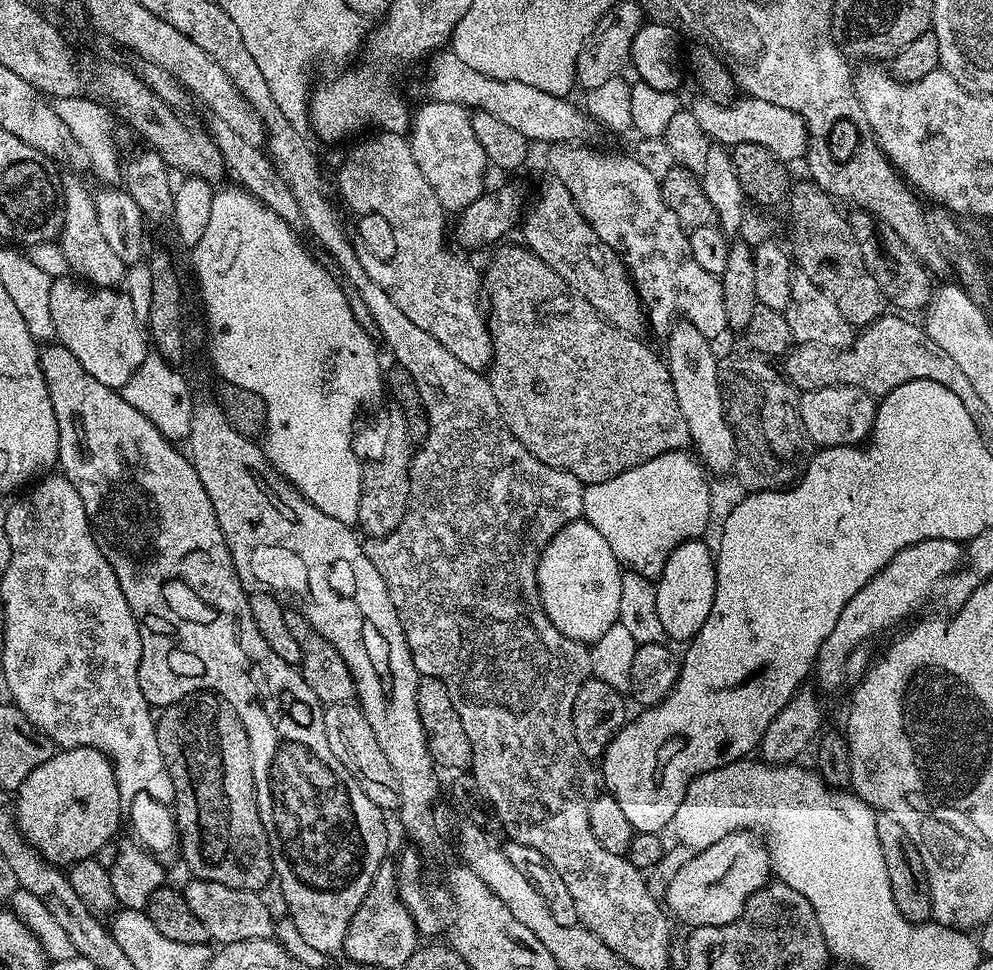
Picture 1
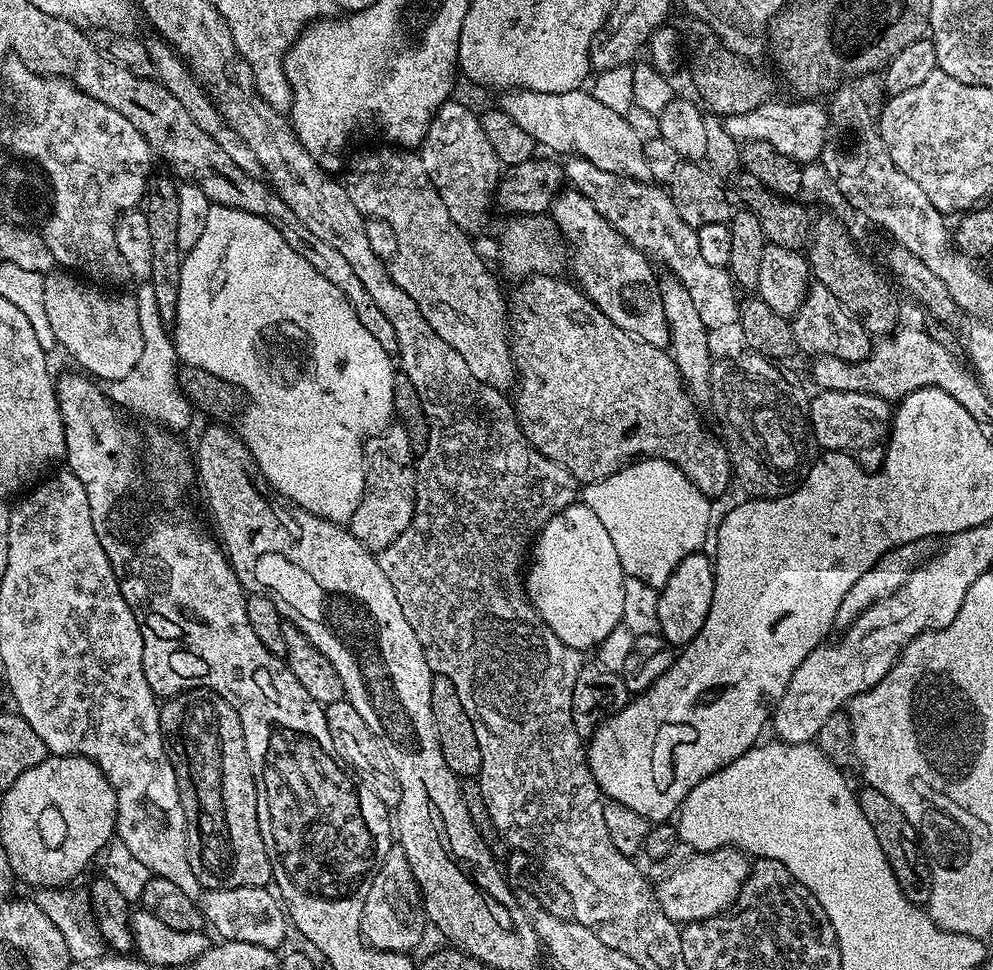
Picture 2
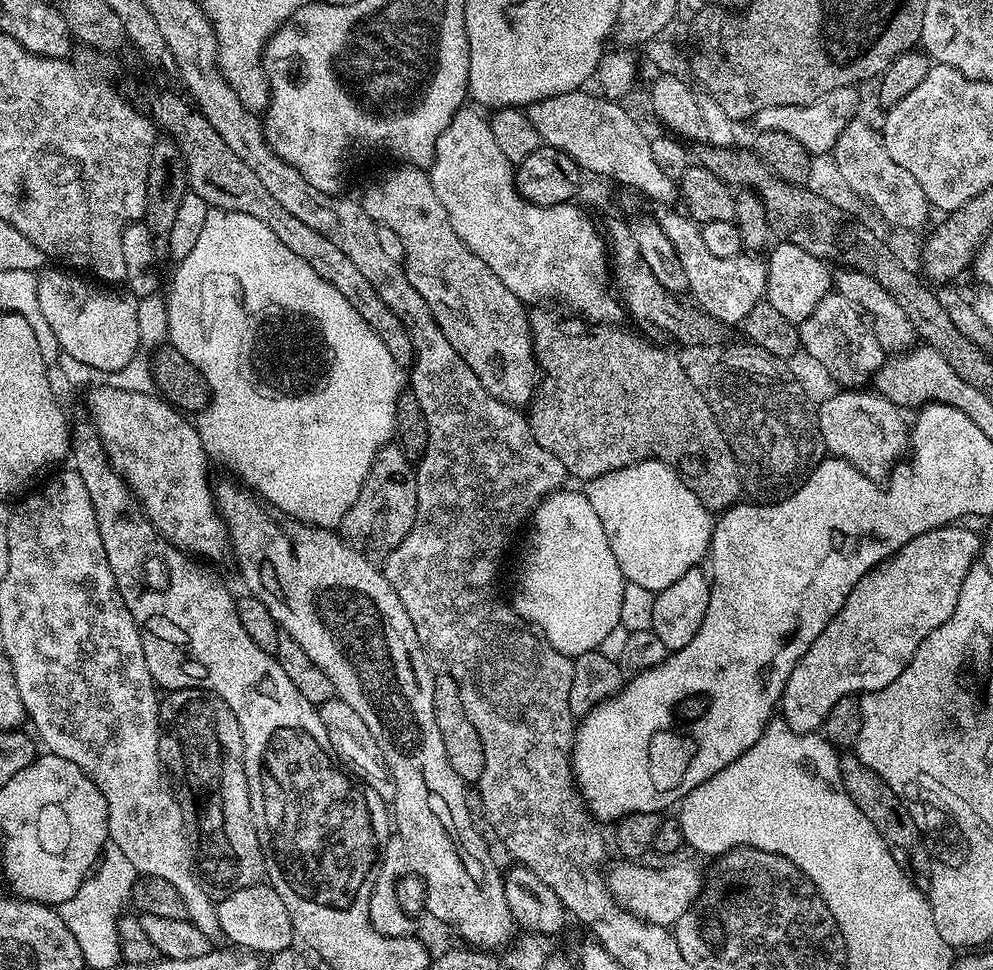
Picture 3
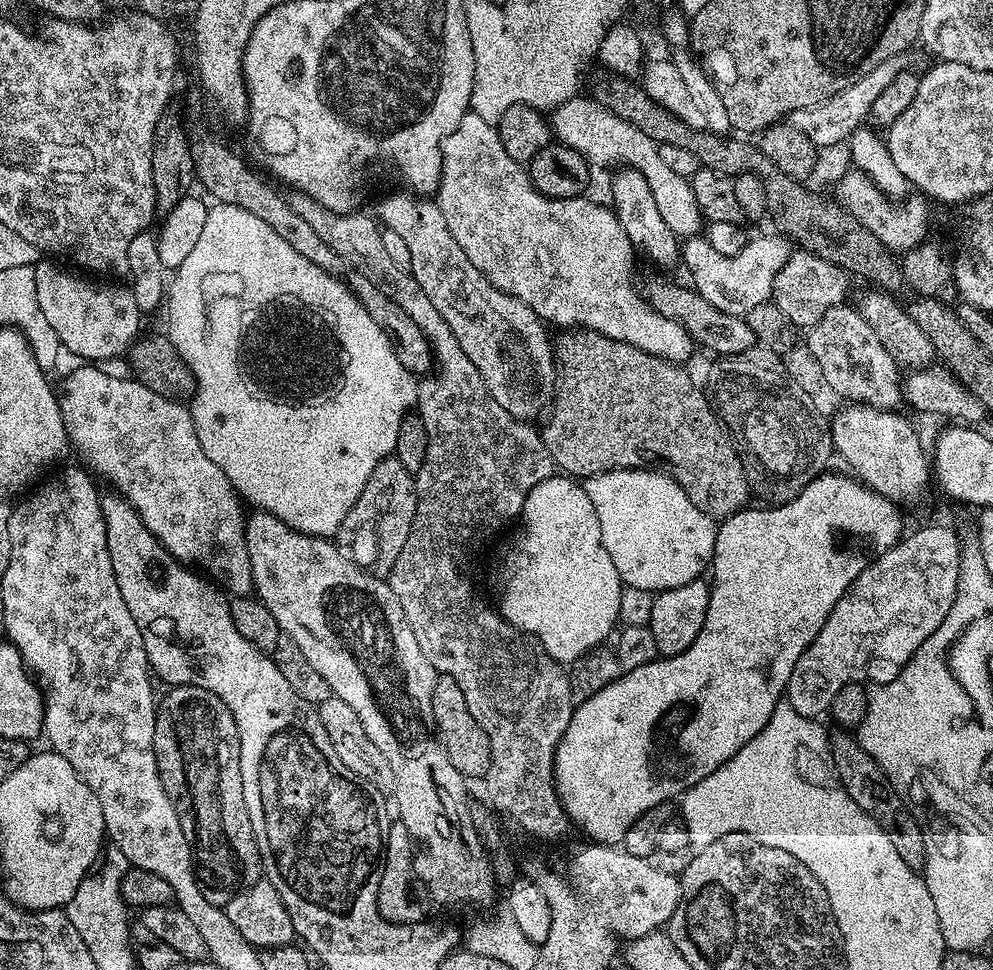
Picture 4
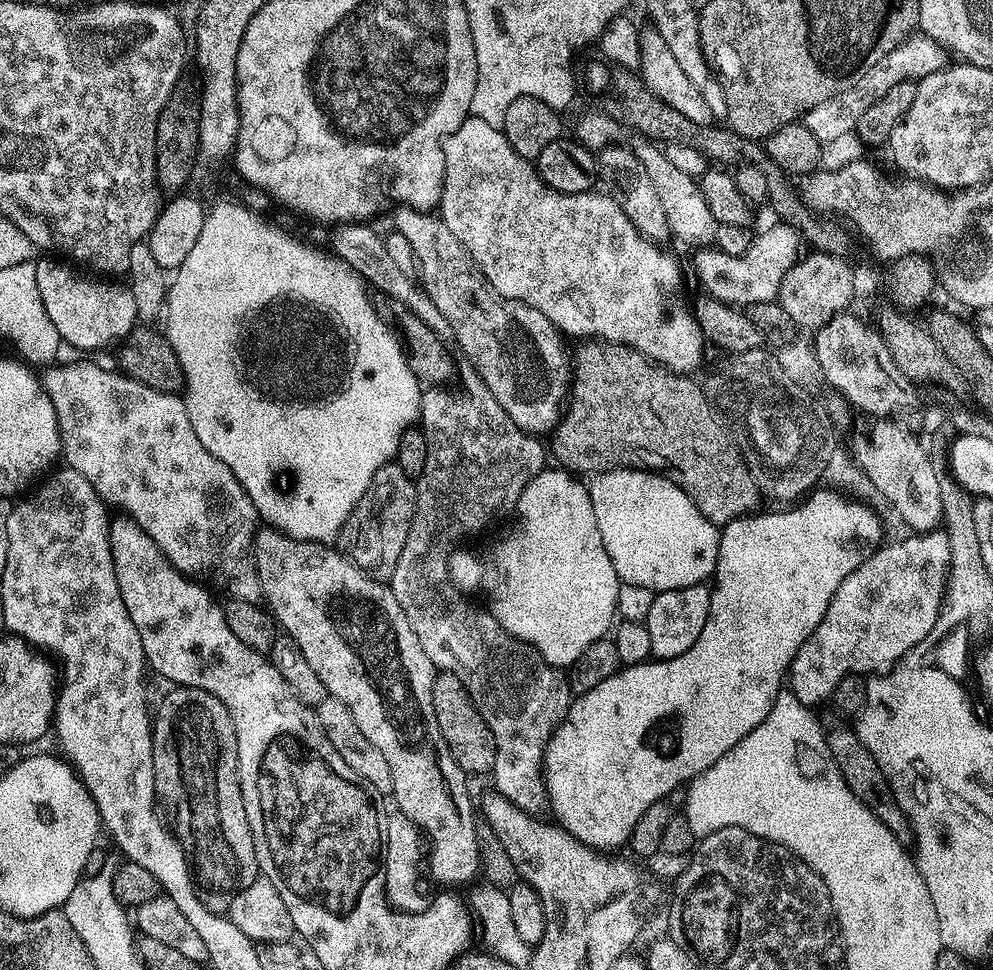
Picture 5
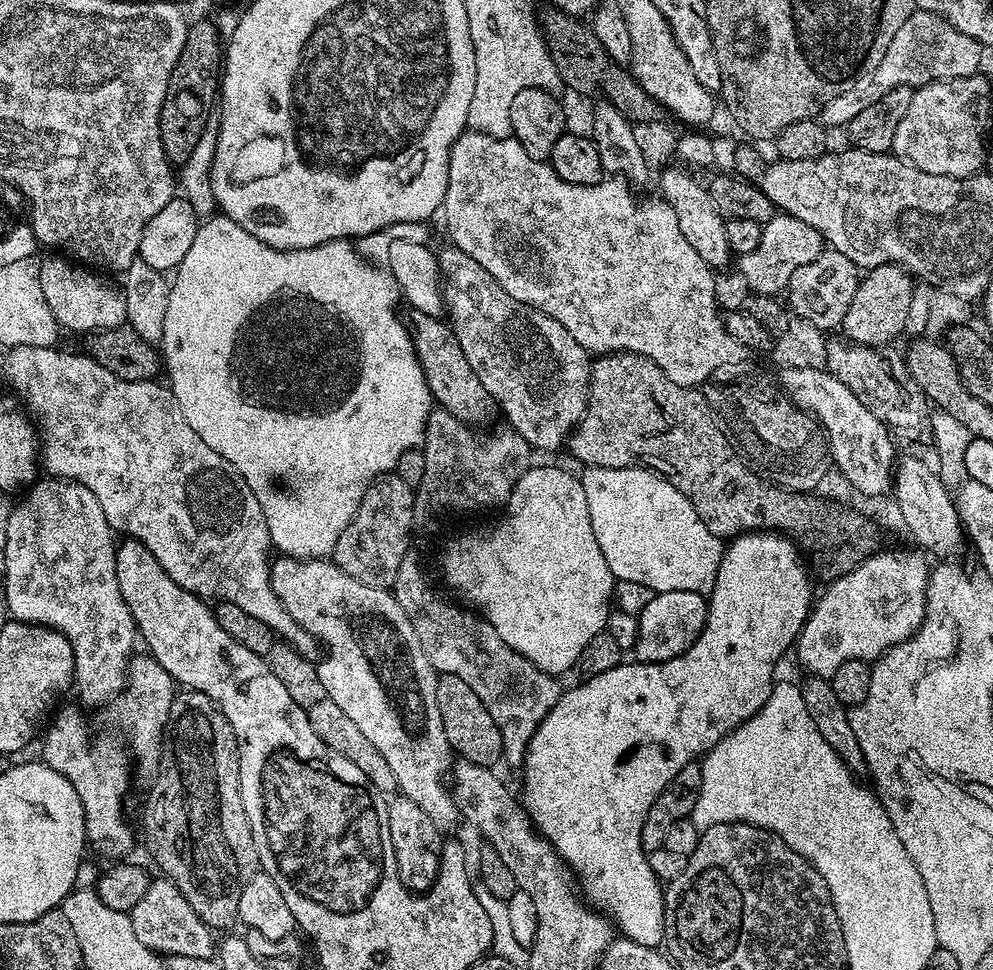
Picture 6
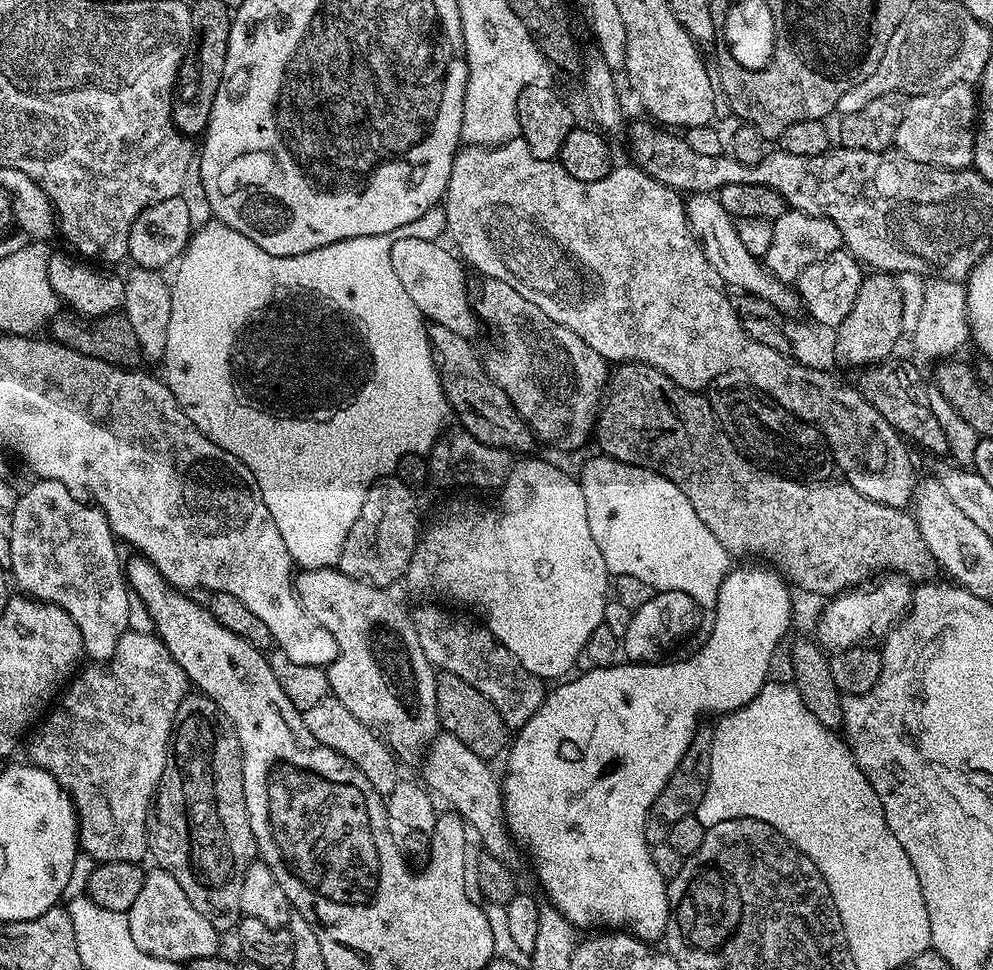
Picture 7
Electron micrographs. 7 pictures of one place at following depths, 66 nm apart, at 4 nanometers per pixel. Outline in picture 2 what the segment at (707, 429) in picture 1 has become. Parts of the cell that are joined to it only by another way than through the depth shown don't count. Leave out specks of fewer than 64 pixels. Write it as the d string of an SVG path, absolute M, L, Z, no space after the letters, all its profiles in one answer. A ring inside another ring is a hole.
M664 274L659 277L658 287L660 290L660 301L664 307L664 320L670 329L670 351L672 361L678 366L680 376L693 400L697 402L707 401L712 390L712 366L714 357L708 349L708 336L710 330L698 318L698 310L690 299L690 294L677 276Z

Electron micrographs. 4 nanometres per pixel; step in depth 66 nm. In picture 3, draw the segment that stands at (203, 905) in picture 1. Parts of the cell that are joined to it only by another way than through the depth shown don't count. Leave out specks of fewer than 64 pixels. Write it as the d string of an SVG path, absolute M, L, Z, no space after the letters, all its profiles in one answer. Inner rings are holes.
M261 882L249 888L229 891L221 896L224 897L216 904L219 933L228 938L232 943L229 945L240 950L247 950L252 954L271 954L293 947L294 933L290 914L271 884Z

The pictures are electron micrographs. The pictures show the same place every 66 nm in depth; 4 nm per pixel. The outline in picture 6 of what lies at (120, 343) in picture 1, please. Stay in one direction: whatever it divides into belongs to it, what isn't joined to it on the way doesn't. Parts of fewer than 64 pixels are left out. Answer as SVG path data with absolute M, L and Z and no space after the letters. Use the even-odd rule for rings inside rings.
M63 255L60 256L40 260L42 294L54 314L57 325L61 329L69 328L72 332L84 332L83 334L121 327L128 318L123 291L117 285L115 288L110 281L95 276L100 274L93 271L91 267L81 266Z

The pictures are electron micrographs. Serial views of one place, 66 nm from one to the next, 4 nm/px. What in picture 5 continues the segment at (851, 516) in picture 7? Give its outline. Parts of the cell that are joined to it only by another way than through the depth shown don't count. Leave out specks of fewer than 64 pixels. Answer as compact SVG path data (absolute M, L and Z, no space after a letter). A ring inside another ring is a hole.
M593 339L591 342L584 342L577 352L574 352L574 371L572 374L572 378L570 381L570 399L566 404L566 411L561 415L559 424L556 425L554 431L551 433L550 439L552 439L552 448L550 444L550 452L556 455L555 463L559 465L561 469L567 470L573 474L580 472L588 472L587 474L595 474L597 472L613 472L616 468L635 468L637 470L651 470L657 474L663 474L668 477L669 480L672 480L678 485L678 487L684 491L684 493L691 498L694 502L694 506L698 511L705 516L709 520L711 524L717 526L723 526L730 523L731 520L735 520L737 516L747 516L749 514L755 513L757 509L761 507L760 500L762 501L762 493L759 488L756 486L756 480L750 474L750 470L744 465L744 458L740 454L740 449L736 447L733 437L729 435L726 431L725 425L721 423L718 419L717 413L714 411L711 404L709 404L708 399L706 398L706 394L704 393L703 387L699 383L696 384L692 381L693 377L688 374L677 374L674 372L669 372L668 369L662 367L660 364L655 364L654 361L648 359L648 357L643 356L638 350L634 350L630 346L626 346L625 344L609 344L602 340Z

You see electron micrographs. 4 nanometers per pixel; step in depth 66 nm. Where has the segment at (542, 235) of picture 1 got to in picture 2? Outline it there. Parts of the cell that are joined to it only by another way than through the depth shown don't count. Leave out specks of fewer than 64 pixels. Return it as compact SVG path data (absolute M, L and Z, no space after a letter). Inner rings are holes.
M571 186L565 187L560 195L557 196L556 201L552 203L550 219L555 225L555 228L560 231L561 237L566 241L567 247L570 249L570 272L572 268L573 274L576 275L574 277L575 283L578 285L580 291L592 301L593 306L598 310L602 310L602 314L606 314L606 318L610 318L610 322L614 322L614 326L626 330L630 335L638 337L642 342L650 342L650 346L663 345L666 340L666 333L669 331L669 326L664 320L664 307L660 301L658 276L657 273L652 273L651 266L653 267L653 265L650 263L649 257L645 256L643 252L639 252L625 236L618 234L618 230L614 230L614 226L610 226L610 222L606 222L606 218L602 218L602 214L598 214L598 210L594 210L594 202L590 202L590 198L586 198L581 192L577 192Z

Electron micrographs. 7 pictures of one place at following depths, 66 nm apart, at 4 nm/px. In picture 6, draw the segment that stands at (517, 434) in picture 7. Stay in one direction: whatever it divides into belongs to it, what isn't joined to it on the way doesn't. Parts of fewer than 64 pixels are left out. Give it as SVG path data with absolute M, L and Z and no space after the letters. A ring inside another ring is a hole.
M415 310L407 314L412 345L422 366L422 374L426 378L428 389L432 391L433 401L450 414L454 414L454 418L467 424L487 425L484 423L491 418L492 412L497 411L496 402L486 390L486 386L478 382L478 374L474 374L470 362L466 362L466 354L462 354L462 346L458 346L458 338L452 332L451 323L445 322L440 316L427 316Z

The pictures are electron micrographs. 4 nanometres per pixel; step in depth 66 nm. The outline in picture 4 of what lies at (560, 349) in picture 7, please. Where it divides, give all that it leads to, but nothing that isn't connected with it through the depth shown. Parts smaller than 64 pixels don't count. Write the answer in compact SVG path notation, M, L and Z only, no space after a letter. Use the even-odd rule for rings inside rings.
M399 191L377 206L379 223L406 242L406 250L412 255L413 278L426 290L426 298L434 302L446 326L454 330L458 346L474 362L474 370L478 370L494 402L514 418L535 421L535 416L551 405L558 387L558 361L545 321L526 302L495 288L466 258L466 250L454 242L435 199Z

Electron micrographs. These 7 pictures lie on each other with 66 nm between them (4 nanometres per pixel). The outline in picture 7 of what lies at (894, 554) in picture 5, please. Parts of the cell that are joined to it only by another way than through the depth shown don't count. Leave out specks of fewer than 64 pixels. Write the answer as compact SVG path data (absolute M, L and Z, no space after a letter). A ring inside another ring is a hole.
M884 574L867 586L857 586L833 596L820 612L814 639L825 653L835 654L847 648L859 648L869 642L879 641L903 620L912 605L913 585L908 577Z

